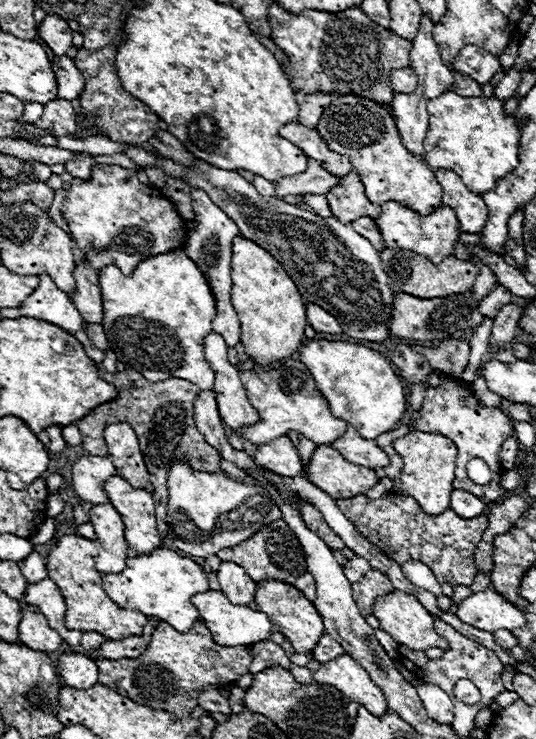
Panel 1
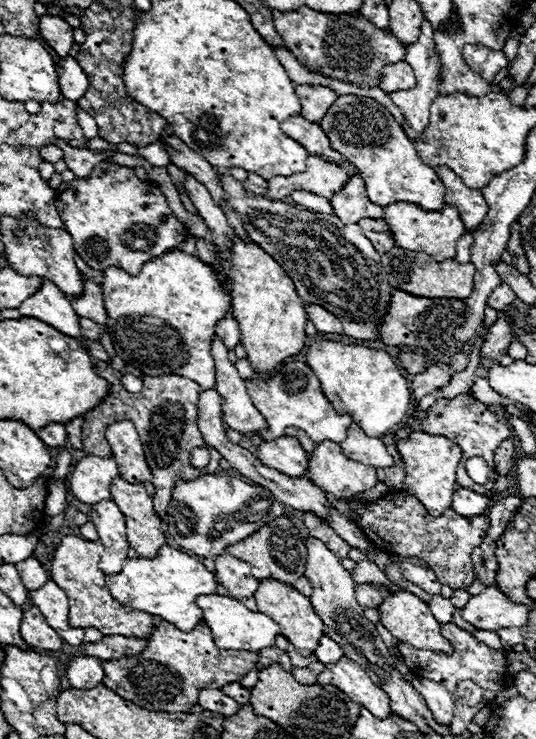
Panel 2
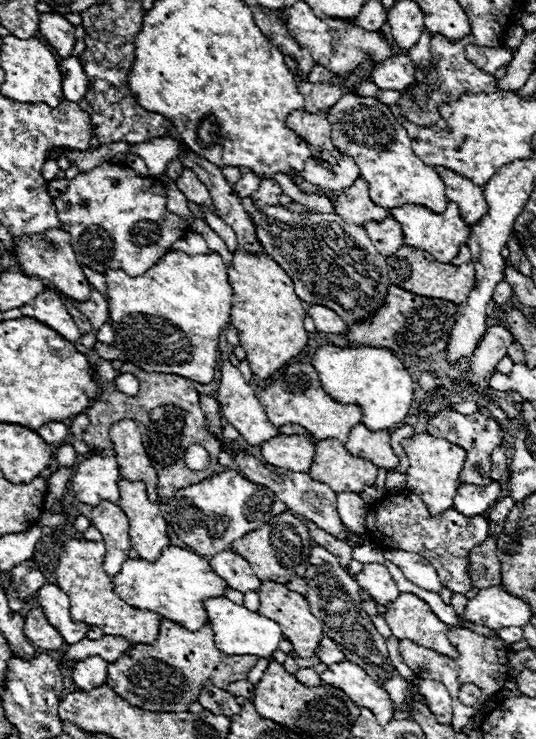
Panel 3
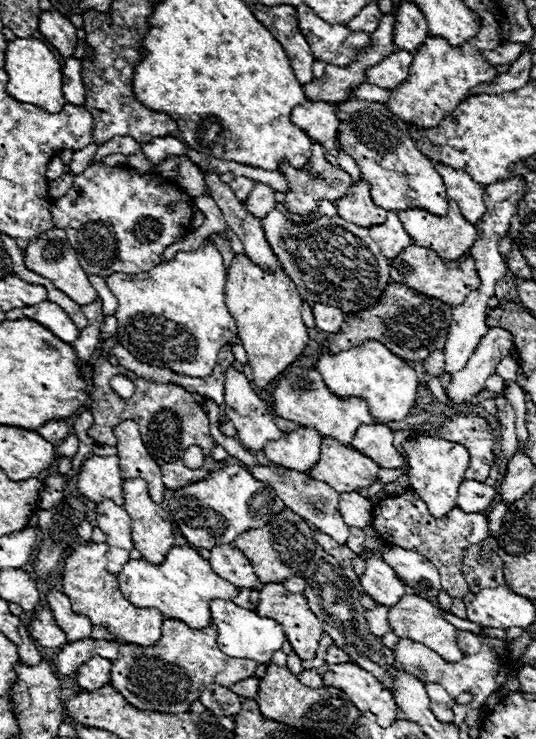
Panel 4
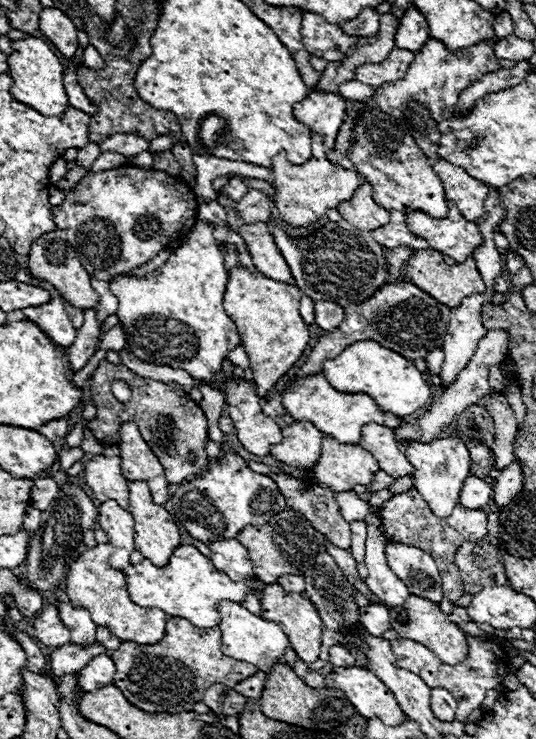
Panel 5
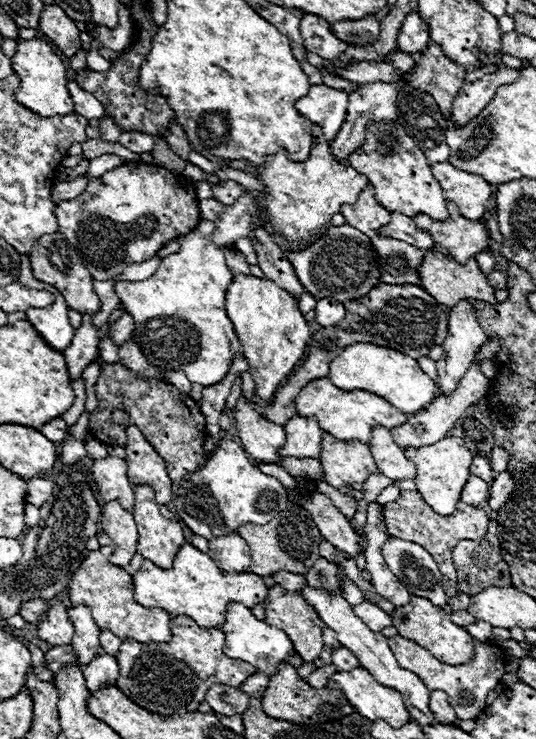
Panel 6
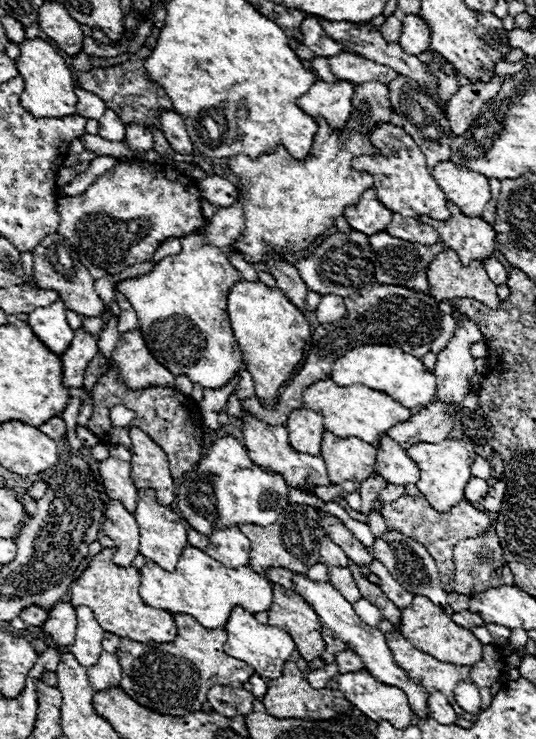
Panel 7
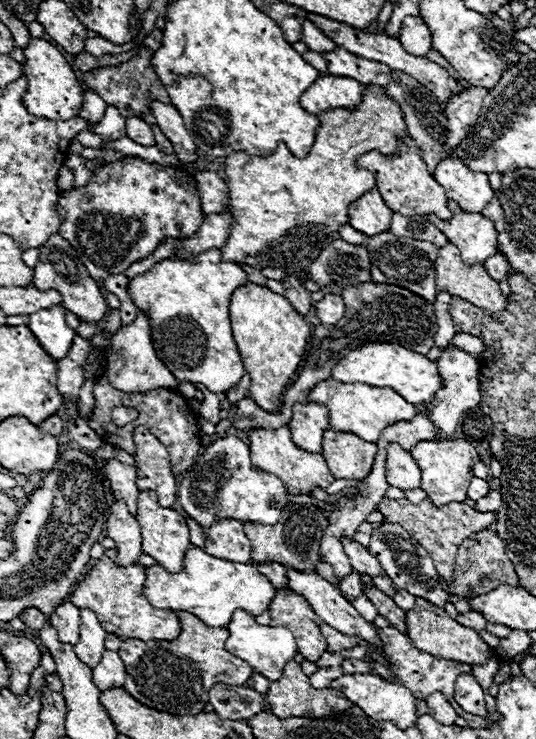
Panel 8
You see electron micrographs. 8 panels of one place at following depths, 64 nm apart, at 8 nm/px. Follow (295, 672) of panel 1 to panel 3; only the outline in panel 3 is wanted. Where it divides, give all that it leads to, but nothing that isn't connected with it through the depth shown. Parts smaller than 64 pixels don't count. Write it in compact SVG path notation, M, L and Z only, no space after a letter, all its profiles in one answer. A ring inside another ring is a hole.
M300 668L294 676L296 676L298 682L302 682L302 684L306 684L306 686L320 686L320 684L322 684L322 682L320 682L320 676L316 674L314 668Z

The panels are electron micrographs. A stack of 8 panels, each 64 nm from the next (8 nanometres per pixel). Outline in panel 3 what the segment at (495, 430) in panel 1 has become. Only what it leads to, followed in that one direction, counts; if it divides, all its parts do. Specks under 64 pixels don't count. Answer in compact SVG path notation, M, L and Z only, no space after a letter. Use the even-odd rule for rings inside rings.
M444 406L444 408L440 408L440 410L428 420L426 432L428 432L430 436L438 436L438 438L450 440L452 444L458 444L458 446L462 446L462 448L466 450L466 462L464 462L464 468L462 468L462 472L460 472L460 482L462 482L462 484L474 484L474 486L488 486L488 484L492 484L492 480L488 478L490 456L492 456L492 450L504 440L504 428L502 428L488 412L484 412L484 410L478 408L474 414L468 414L468 416L466 416L466 414L456 412L454 408ZM476 462L482 464L482 470L484 470L482 476L478 476L478 474L472 470L472 466L474 466Z

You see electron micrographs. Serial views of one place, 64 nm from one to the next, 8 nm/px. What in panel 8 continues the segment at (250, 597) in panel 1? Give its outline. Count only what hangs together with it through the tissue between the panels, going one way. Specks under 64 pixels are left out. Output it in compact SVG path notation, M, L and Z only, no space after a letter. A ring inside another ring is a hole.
M222 520L214 522L212 528L204 528L204 552L228 562L250 564L250 540L242 526L240 520Z

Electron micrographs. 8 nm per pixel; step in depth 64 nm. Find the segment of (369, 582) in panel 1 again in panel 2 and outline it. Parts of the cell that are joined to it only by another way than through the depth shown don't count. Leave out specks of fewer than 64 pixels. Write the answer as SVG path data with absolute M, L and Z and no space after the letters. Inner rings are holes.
M356 584L356 600L360 608L378 608L386 596L388 596L386 588L374 584Z

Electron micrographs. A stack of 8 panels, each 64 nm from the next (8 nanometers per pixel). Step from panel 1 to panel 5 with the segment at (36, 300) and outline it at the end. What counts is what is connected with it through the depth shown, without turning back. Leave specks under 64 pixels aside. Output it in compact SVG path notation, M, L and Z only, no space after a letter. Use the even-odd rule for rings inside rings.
M52 286L48 288L48 292L52 294L52 300L48 304L36 306L36 308L24 308L24 314L30 322L38 324L56 344L68 348L74 340L76 340L76 328L72 326L58 290L54 290Z

